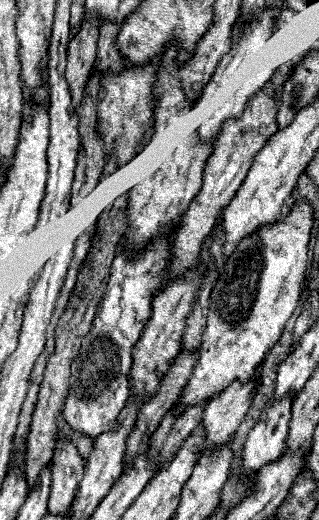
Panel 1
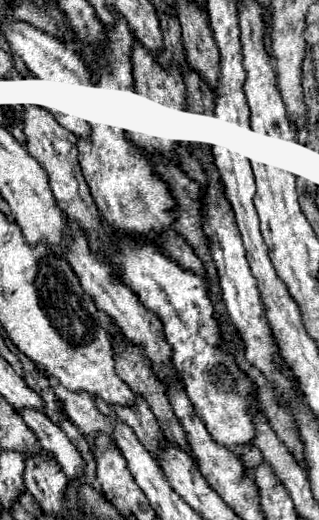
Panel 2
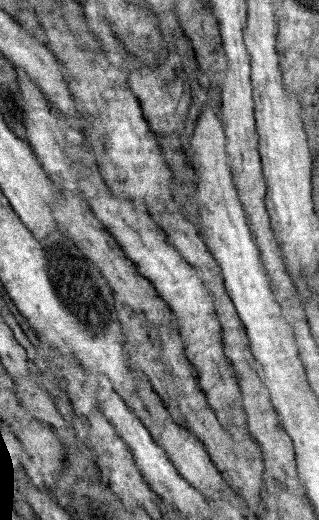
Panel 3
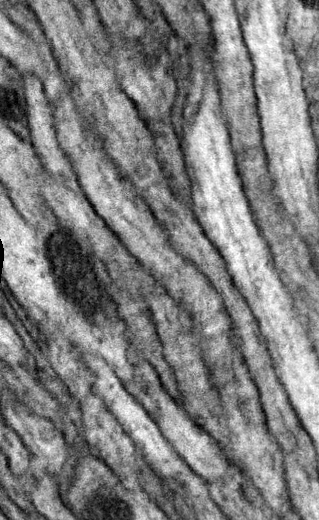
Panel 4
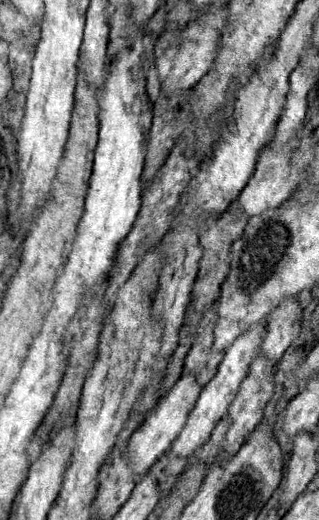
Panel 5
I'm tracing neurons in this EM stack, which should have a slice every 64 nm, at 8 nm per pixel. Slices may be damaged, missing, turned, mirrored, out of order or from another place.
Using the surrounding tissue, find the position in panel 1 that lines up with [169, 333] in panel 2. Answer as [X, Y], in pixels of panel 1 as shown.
[148, 311]

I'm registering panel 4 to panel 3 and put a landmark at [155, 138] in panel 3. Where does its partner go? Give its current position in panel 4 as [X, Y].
[152, 137]

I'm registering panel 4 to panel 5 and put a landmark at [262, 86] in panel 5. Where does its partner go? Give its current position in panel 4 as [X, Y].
[68, 98]

